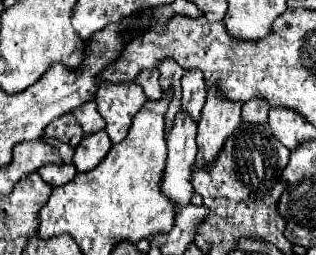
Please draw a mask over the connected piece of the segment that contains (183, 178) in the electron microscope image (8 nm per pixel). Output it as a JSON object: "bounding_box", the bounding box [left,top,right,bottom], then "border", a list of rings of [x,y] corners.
{"bounding_box":[162,109,198,211],"border":[[[180,109],[174,117],[174,127],[168,131],[168,163],[162,179],[162,191],[172,199],[176,211],[190,203],[190,195],[194,193],[190,175],[192,165],[196,161],[196,127],[198,123]]]}

